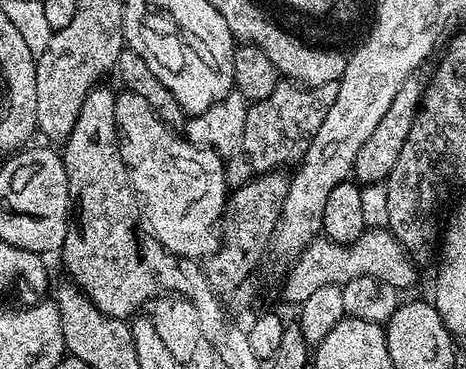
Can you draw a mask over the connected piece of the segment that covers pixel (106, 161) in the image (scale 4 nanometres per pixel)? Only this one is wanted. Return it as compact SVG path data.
M107 84L95 86L86 96L82 112L70 136L62 143L66 180L74 203L74 224L69 225L68 235L62 247L64 266L72 273L71 281L87 294L88 299L99 310L112 318L131 319L143 302L144 305L151 303L153 298L160 298L164 294L181 294L183 298L190 300L190 304L194 304L194 308L198 308L198 318L204 318L204 330L208 330L208 334L216 334L216 330L220 330L220 311L226 306L220 300L221 295L205 276L203 265L197 259L171 254L156 239L156 235L146 229L146 222L142 217L142 203L122 160L120 133L116 130L114 116L115 103L116 94Z

